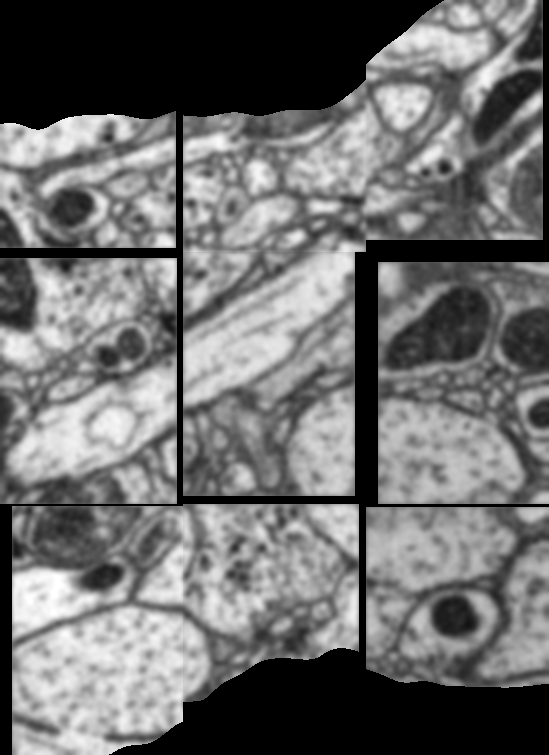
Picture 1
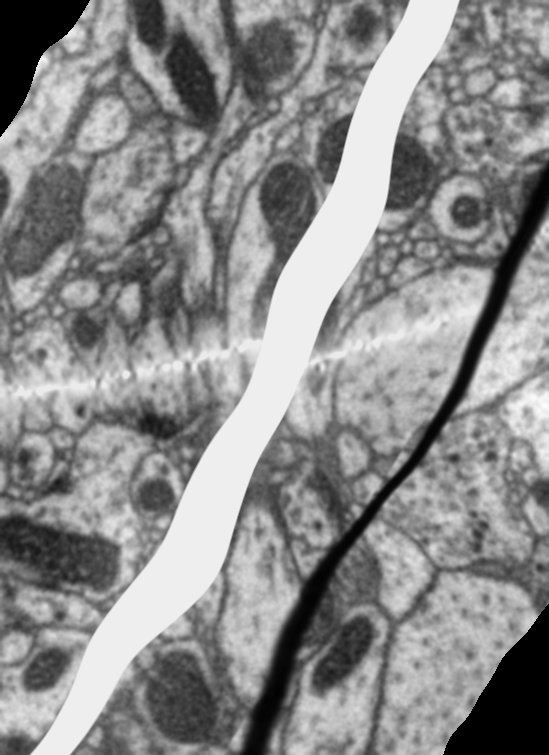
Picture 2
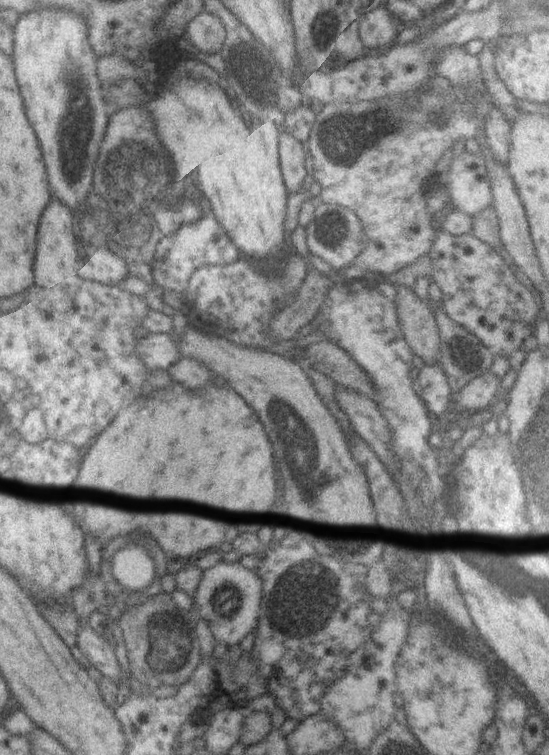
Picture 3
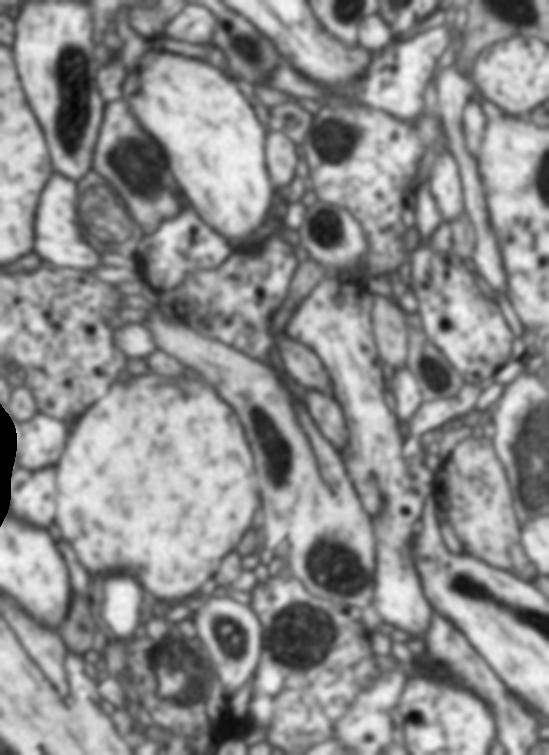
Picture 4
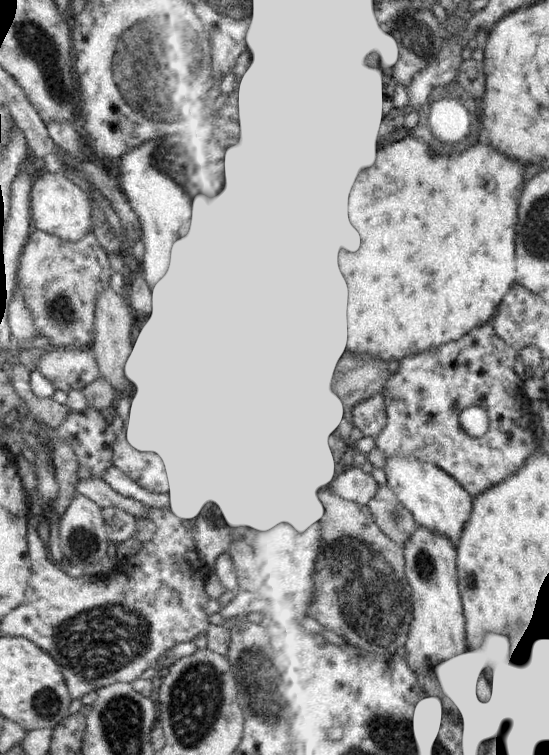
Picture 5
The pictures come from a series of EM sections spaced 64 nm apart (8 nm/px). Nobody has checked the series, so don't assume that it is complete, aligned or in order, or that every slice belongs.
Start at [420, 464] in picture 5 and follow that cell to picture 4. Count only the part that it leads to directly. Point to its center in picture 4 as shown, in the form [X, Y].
[59, 242]

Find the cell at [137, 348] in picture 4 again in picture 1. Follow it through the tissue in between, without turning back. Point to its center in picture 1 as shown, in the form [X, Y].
[236, 479]

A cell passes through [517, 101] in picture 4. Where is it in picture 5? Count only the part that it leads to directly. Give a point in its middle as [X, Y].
[19, 681]

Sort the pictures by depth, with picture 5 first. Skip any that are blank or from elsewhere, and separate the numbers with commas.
5, 1, 2, 3, 4

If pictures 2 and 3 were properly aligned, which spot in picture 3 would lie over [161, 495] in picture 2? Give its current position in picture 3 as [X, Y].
[321, 232]

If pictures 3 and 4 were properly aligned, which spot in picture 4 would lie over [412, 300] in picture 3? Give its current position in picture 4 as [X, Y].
[389, 311]

